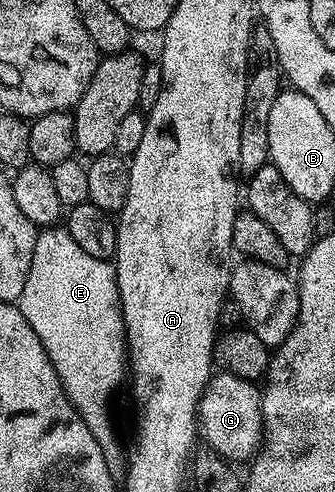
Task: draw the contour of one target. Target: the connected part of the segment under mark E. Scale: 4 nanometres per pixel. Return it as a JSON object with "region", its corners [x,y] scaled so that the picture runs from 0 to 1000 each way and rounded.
{"region":[[[161,457],[113,476],[104,514],[93,514],[81,579],[69,579],[69,596],[54,604],[48,622],[63,626],[69,644],[81,644],[81,661],[104,669],[116,693],[128,693],[128,709],[140,709],[140,726],[152,726],[164,758],[200,807],[260,856],[284,896],[296,896],[307,913],[313,935],[331,945],[349,945],[358,933],[364,939],[367,909],[361,917],[358,904],[349,902],[349,884],[337,878],[337,852],[325,846],[325,809],[358,778],[364,785],[379,762],[373,663],[361,642],[346,541],[328,528],[272,522],[272,514],[248,514],[248,506],[224,498],[224,490],[191,459]]]}

